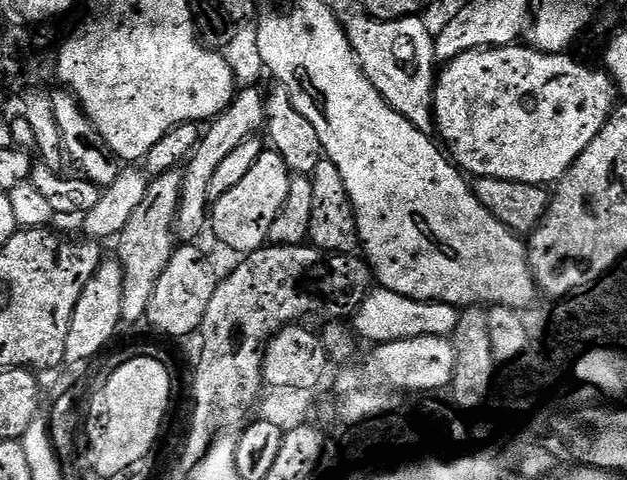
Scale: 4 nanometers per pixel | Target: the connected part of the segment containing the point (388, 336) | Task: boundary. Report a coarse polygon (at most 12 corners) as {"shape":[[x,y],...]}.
{"shape":[[373,289],[358,333],[376,345],[452,336],[458,308]]}

